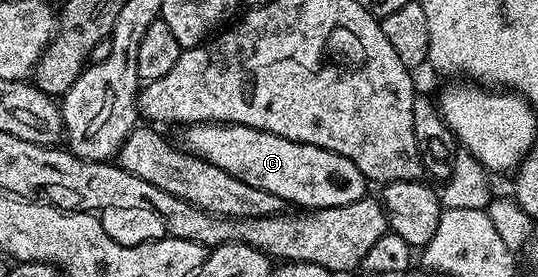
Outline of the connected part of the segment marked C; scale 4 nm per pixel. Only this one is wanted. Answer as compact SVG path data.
M204 123L186 126L182 133L181 145L188 153L229 171L241 183L261 187L261 191L269 191L269 195L277 195L288 206L303 211L345 207L345 203L357 203L357 199L369 193L369 182L361 167L353 159L345 159L345 155L337 155L325 147L297 143L244 125Z

